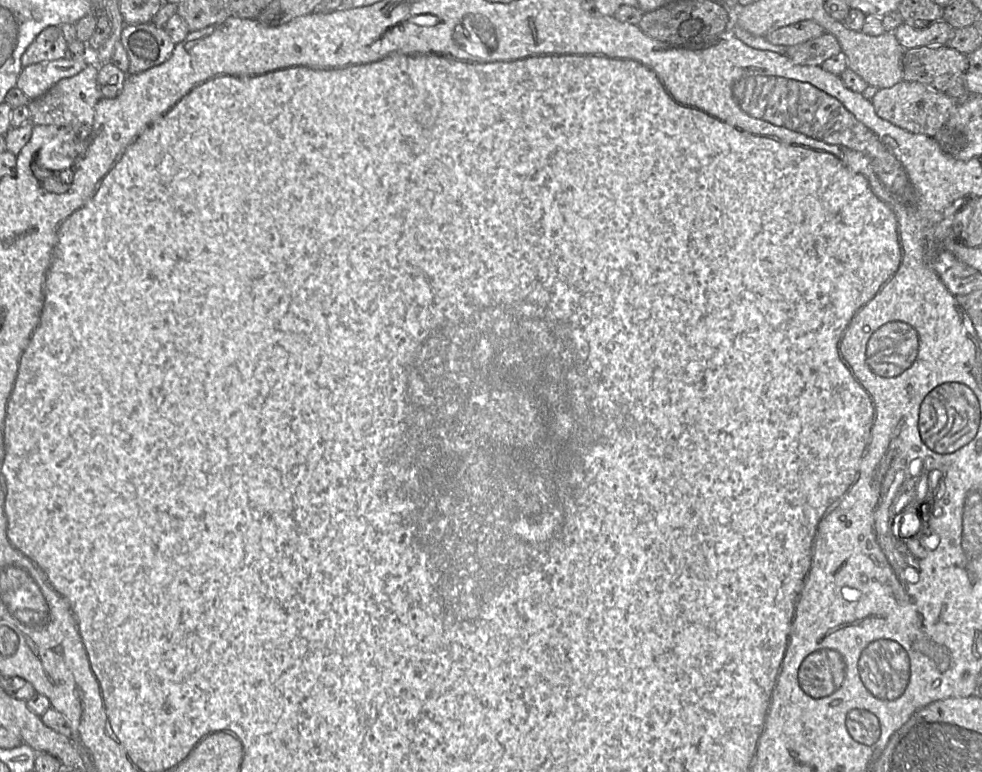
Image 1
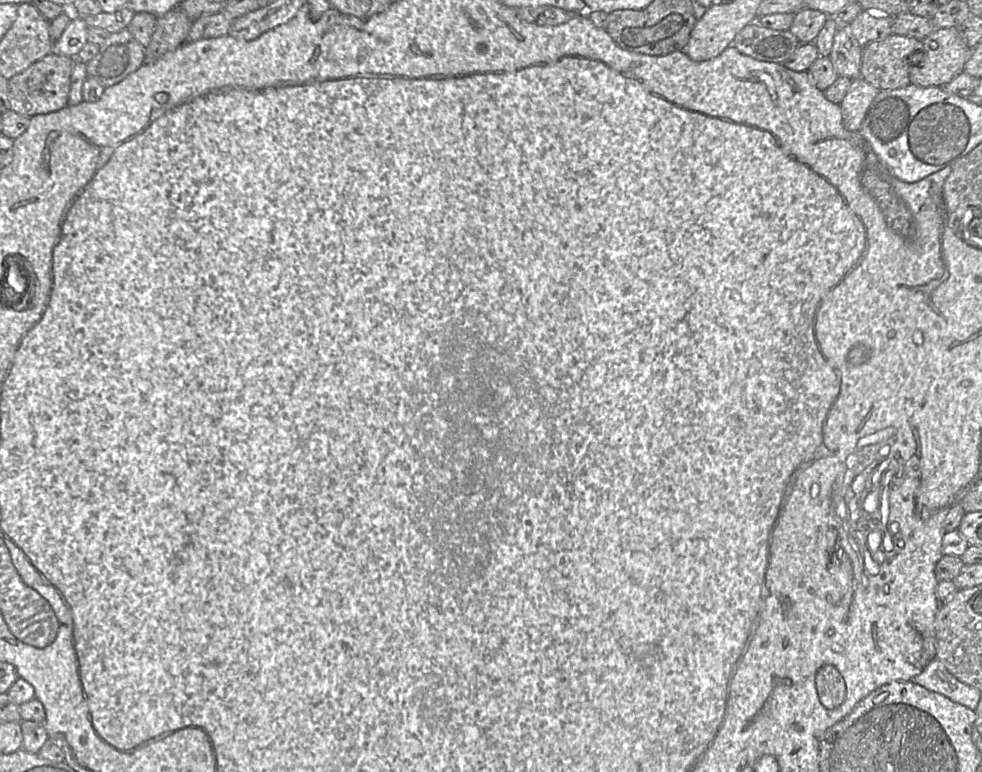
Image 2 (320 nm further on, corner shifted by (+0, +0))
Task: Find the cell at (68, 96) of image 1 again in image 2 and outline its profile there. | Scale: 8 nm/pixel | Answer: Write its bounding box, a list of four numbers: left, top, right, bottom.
[8,53,76,116]

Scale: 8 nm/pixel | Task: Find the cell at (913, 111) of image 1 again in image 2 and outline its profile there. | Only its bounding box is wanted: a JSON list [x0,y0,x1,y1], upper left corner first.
[841,78,879,131]

